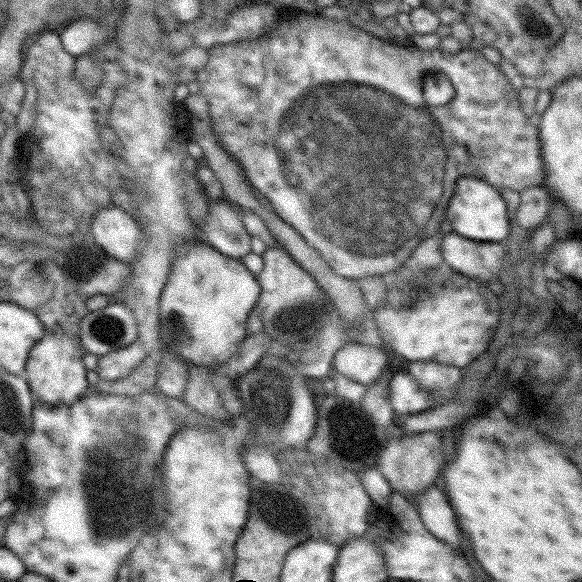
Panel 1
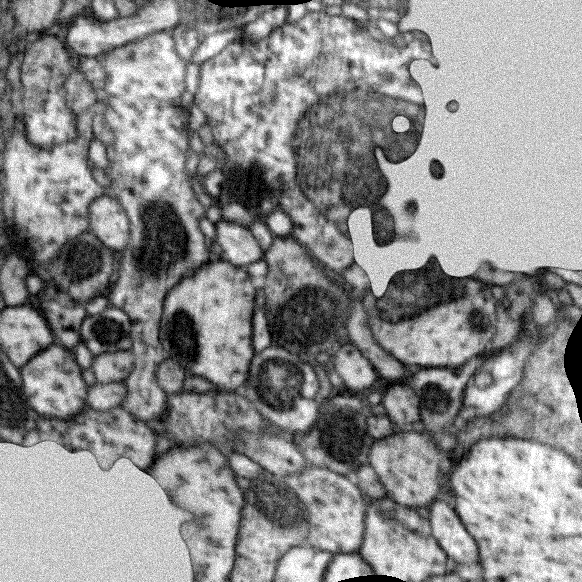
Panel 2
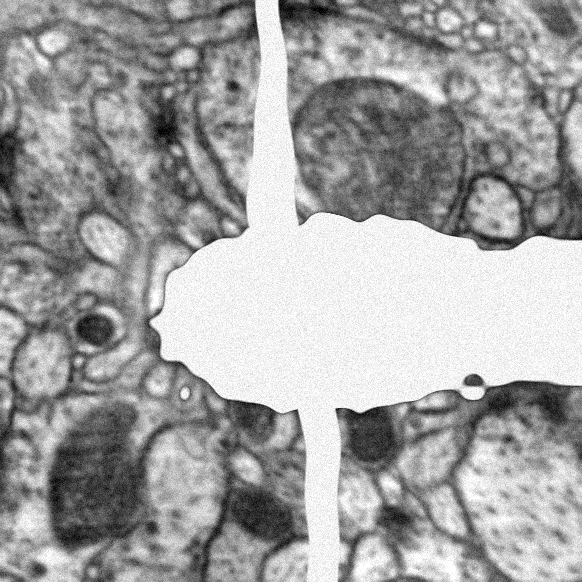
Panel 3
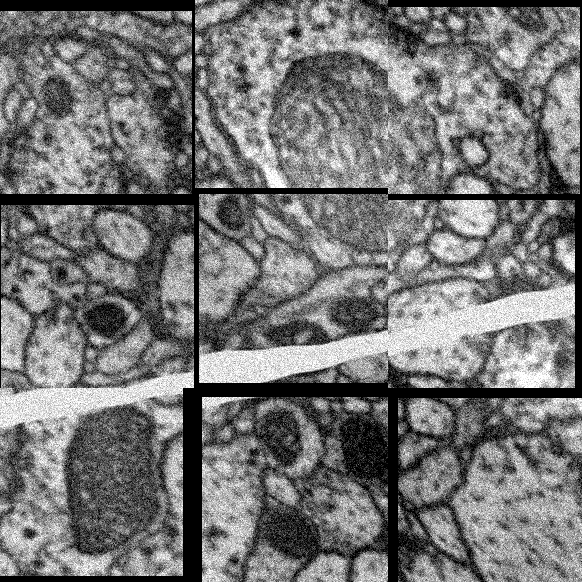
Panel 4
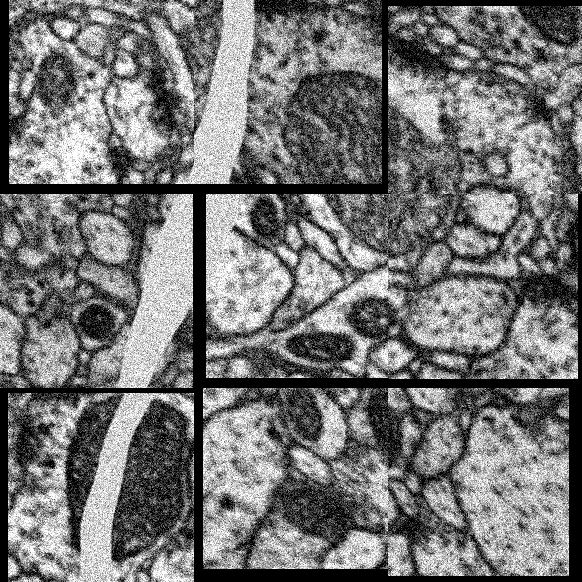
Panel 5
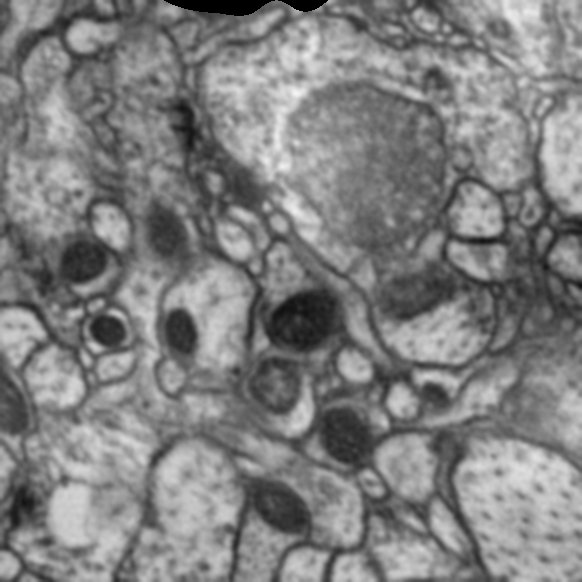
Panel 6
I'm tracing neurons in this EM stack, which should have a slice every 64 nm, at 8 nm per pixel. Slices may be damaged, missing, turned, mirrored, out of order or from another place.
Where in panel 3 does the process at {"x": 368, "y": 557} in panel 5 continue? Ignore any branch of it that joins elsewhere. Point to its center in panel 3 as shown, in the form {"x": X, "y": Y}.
{"x": 299, "y": 564}

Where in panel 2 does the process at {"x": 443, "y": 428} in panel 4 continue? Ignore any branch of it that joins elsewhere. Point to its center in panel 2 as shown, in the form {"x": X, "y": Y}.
{"x": 402, "y": 405}

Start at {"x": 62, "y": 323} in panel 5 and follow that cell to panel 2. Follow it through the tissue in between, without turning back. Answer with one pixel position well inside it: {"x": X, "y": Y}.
{"x": 53, "y": 383}

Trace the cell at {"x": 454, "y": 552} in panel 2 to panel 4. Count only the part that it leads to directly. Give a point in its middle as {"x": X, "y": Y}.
{"x": 439, "y": 524}

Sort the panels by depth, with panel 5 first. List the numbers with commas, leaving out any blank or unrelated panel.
5, 4, 3, 1, 6, 2

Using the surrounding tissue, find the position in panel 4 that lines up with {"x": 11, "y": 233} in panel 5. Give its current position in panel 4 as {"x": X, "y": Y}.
{"x": 25, "y": 228}

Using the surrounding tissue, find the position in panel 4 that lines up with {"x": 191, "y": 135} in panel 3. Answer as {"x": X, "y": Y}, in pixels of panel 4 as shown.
{"x": 205, "y": 119}

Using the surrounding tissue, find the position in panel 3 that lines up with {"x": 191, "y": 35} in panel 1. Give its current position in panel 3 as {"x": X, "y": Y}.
{"x": 182, "y": 35}

